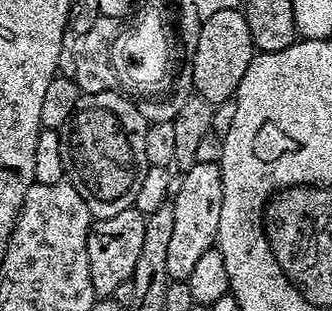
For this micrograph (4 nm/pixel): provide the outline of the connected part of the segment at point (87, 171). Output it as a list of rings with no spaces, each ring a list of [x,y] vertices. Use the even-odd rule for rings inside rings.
[[[121,92],[79,96],[73,115],[60,130],[60,155],[64,159],[65,180],[80,191],[80,199],[88,203],[91,218],[134,208],[136,191],[140,191],[148,168],[144,155],[147,124],[146,117]]]

